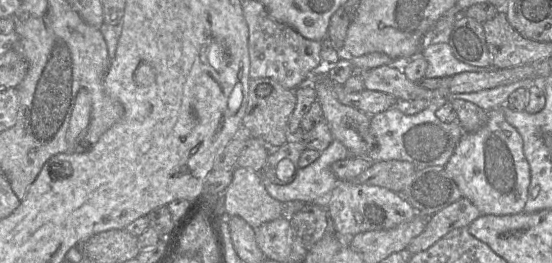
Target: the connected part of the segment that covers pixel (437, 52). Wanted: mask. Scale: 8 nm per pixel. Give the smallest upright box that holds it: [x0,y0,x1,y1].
[418,43,493,78]

